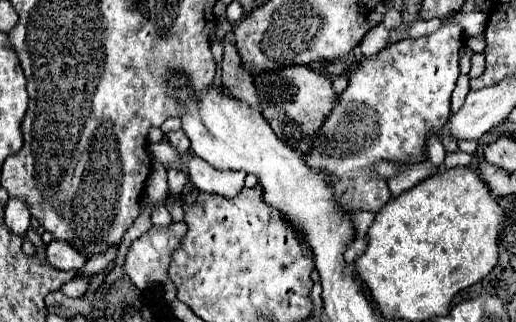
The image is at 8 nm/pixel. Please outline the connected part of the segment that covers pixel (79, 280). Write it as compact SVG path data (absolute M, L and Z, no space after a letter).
M79 275L79 277L75 277L75 279L67 281L67 283L63 283L59 291L65 293L67 297L79 298L83 297L83 293L85 293L87 287L89 287L89 277L87 277L87 275Z

